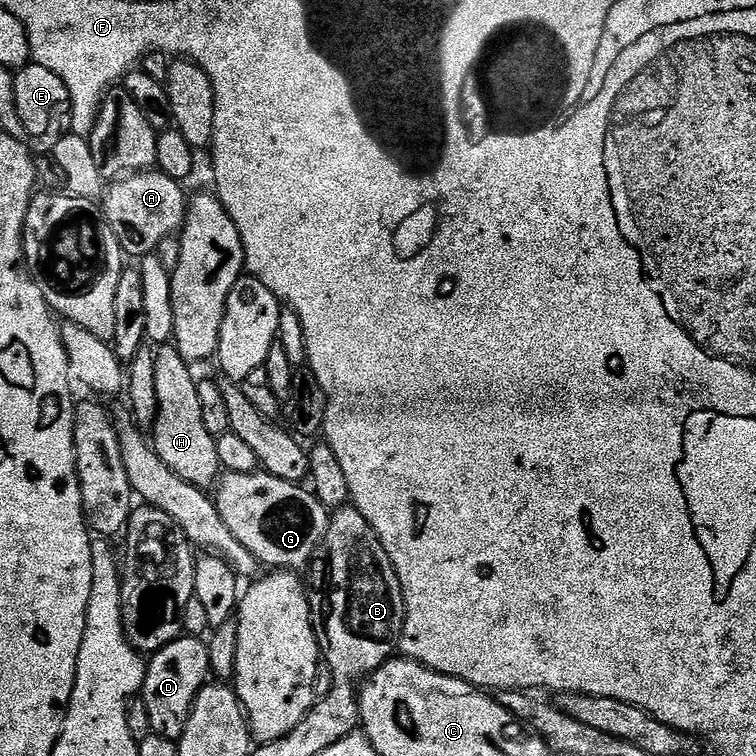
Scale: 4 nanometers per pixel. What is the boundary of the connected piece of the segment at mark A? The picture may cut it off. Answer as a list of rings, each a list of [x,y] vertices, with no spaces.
[[[159,170],[146,172],[133,172],[130,176],[122,176],[113,179],[104,189],[102,197],[102,211],[108,219],[108,224],[114,230],[120,247],[129,257],[143,258],[153,255],[162,238],[176,236],[184,227],[185,216],[188,213],[189,197],[184,196],[181,181],[170,178],[166,173]]]

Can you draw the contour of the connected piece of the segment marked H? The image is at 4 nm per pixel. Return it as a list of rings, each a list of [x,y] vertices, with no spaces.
[[[160,346],[154,352],[156,361],[154,362],[154,383],[158,389],[158,418],[154,429],[154,447],[158,458],[178,474],[186,482],[205,490],[211,489],[219,481],[222,469],[218,462],[218,450],[216,449],[216,437],[206,430],[206,425],[202,422],[202,406],[198,402],[198,380],[192,377],[193,365],[182,358],[182,354],[175,346]]]

